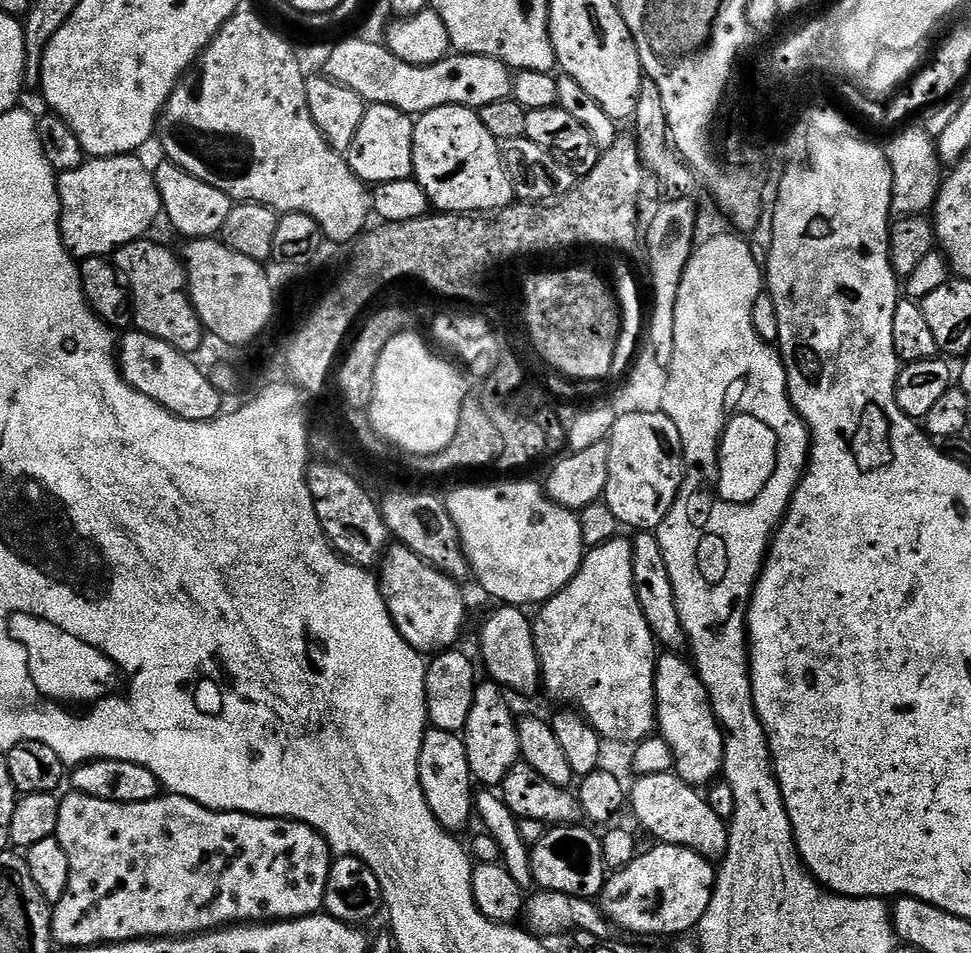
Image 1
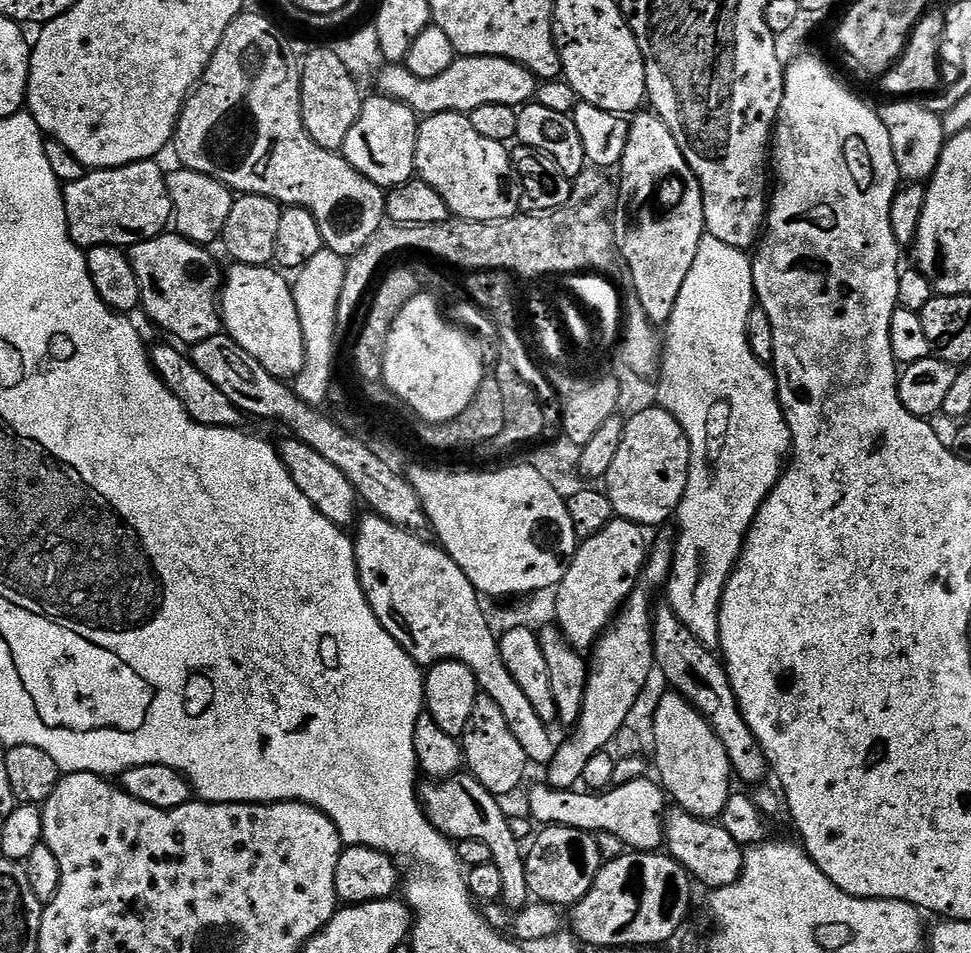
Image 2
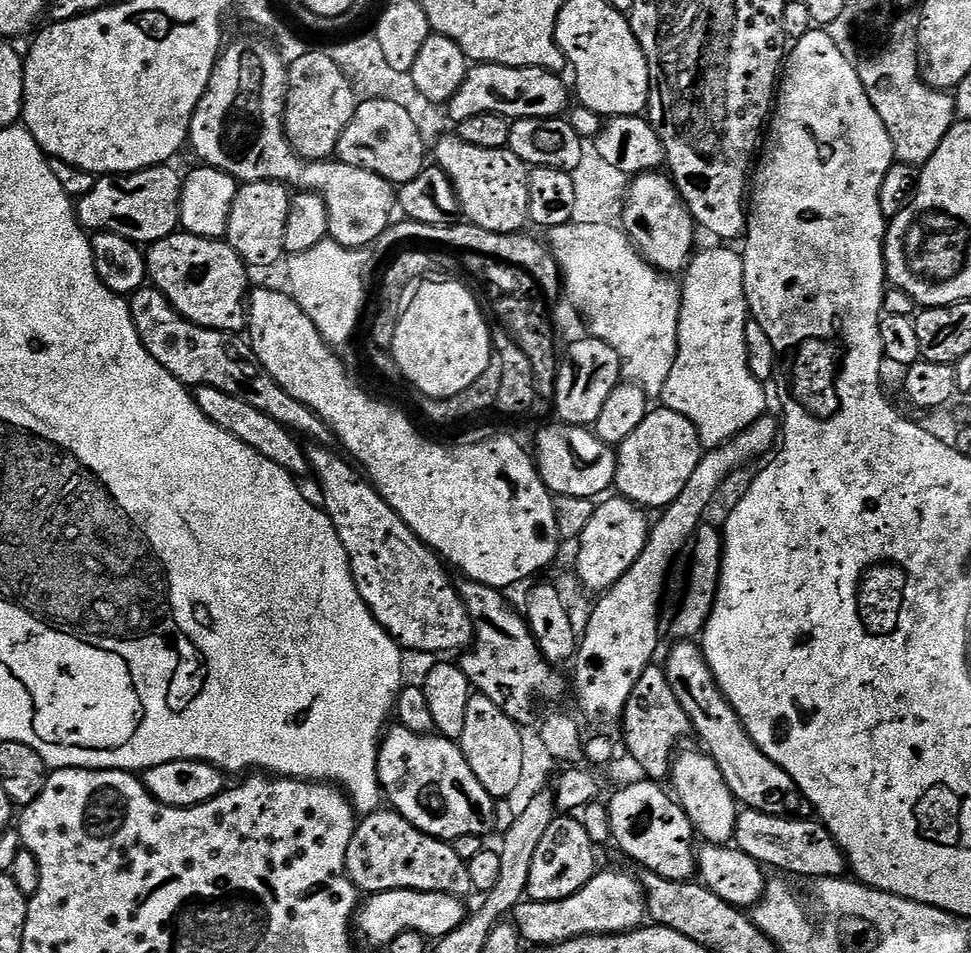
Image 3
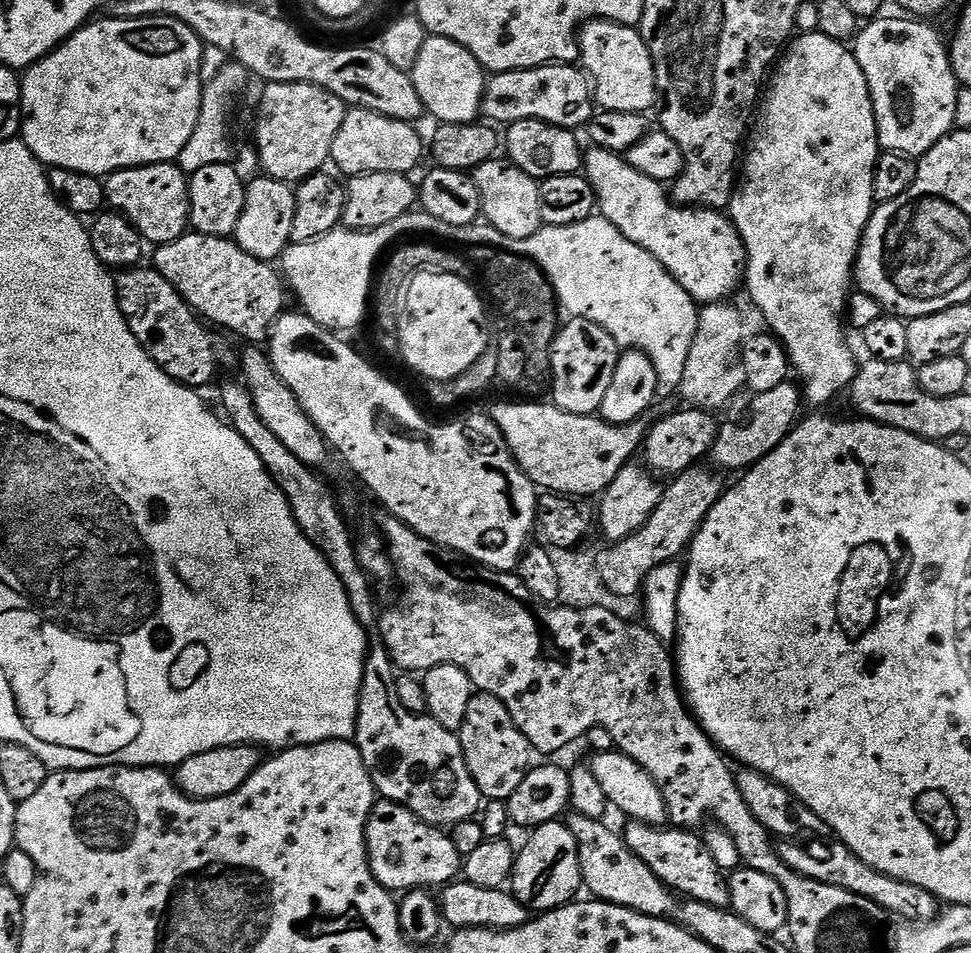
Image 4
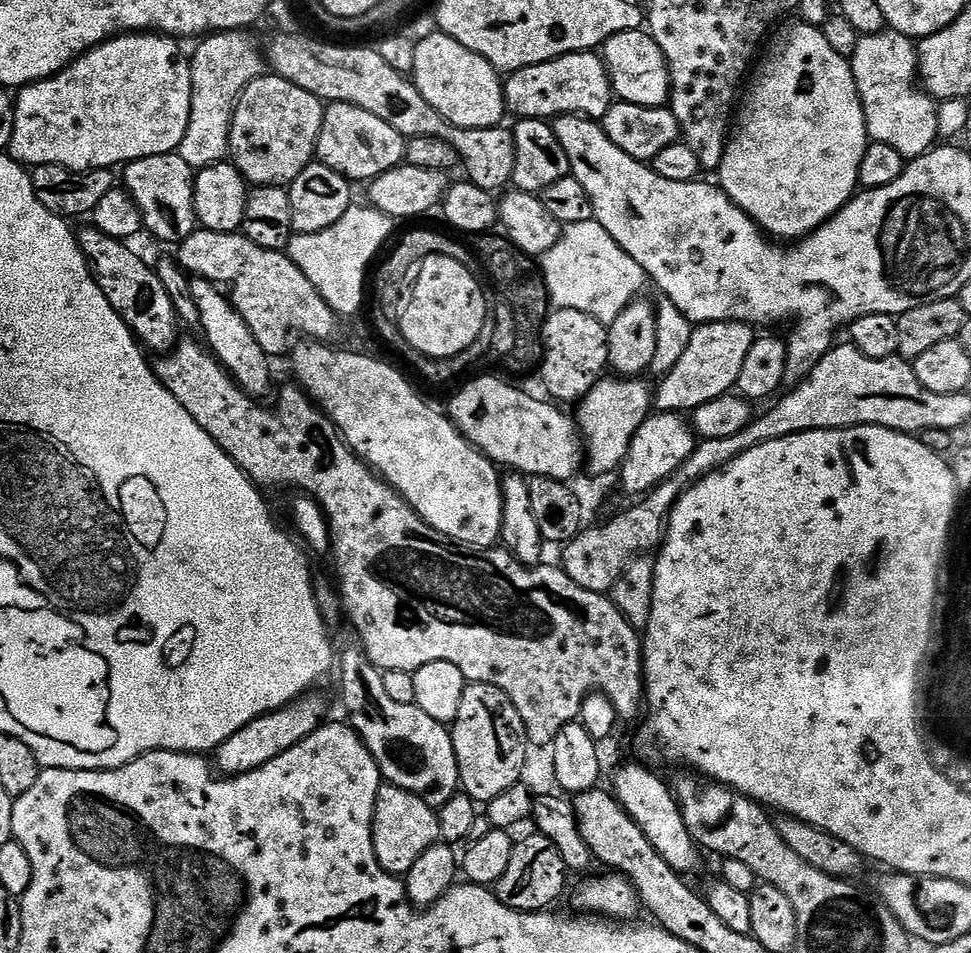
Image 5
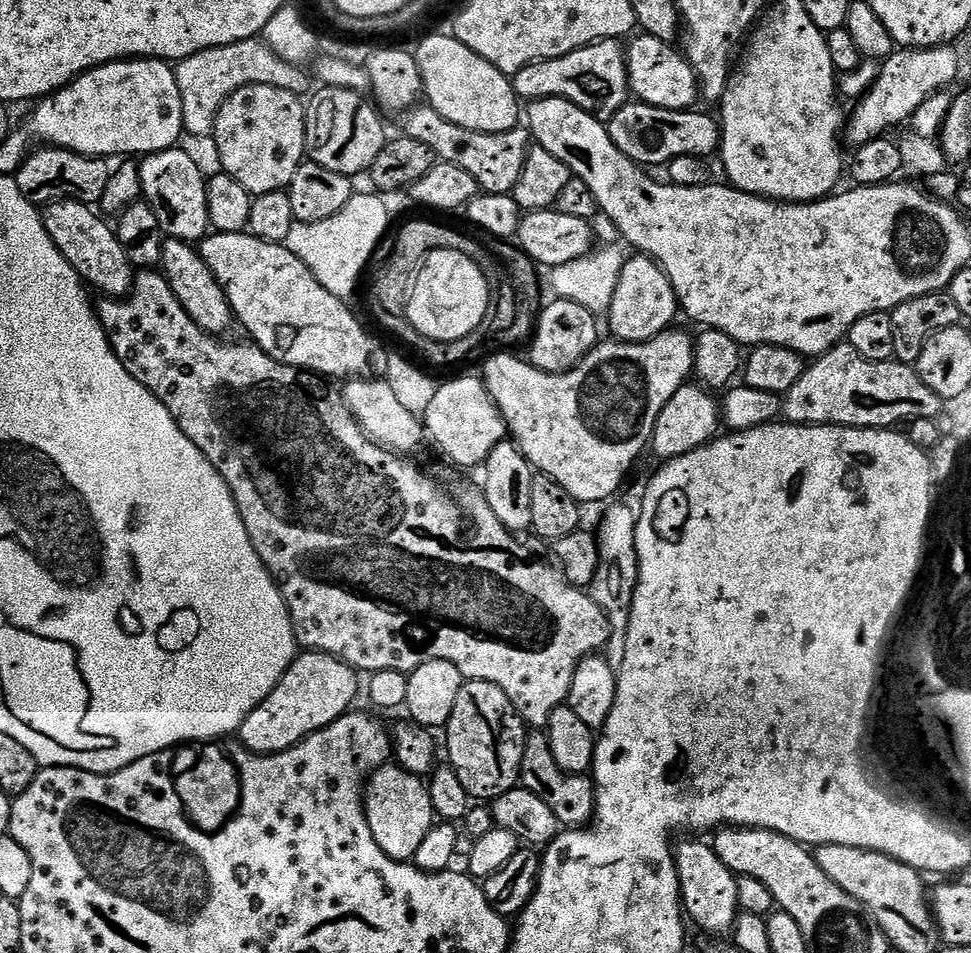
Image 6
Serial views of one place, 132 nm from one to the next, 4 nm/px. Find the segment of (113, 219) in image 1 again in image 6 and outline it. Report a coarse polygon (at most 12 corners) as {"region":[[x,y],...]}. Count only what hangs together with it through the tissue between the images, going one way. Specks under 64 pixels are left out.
{"region":[[180,146],[139,161],[165,237],[210,232],[208,180]]}

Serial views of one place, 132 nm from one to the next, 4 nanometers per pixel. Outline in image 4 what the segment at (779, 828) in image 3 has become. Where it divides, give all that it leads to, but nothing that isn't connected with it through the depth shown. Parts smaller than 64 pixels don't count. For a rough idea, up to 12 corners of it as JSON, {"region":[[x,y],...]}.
{"region":[[841,840],[779,841],[782,862],[904,922],[930,920],[930,890],[866,866]]}

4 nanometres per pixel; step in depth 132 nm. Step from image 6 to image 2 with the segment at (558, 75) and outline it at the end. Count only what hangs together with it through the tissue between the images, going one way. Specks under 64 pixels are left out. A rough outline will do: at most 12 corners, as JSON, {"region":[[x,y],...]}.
{"region":[[460,56],[438,78],[385,63],[379,91],[421,117],[519,109],[537,77],[512,60]]}

